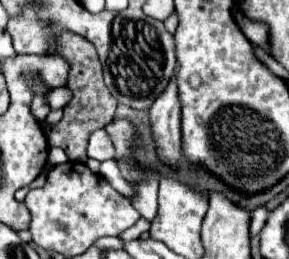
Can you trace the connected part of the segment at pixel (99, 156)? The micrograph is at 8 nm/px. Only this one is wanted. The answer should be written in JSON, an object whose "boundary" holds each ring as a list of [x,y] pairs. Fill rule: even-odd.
{"boundary":[[[95,130],[89,138],[89,146],[87,146],[87,156],[95,158],[99,162],[113,158],[113,142],[111,138],[107,138],[105,130]]]}

